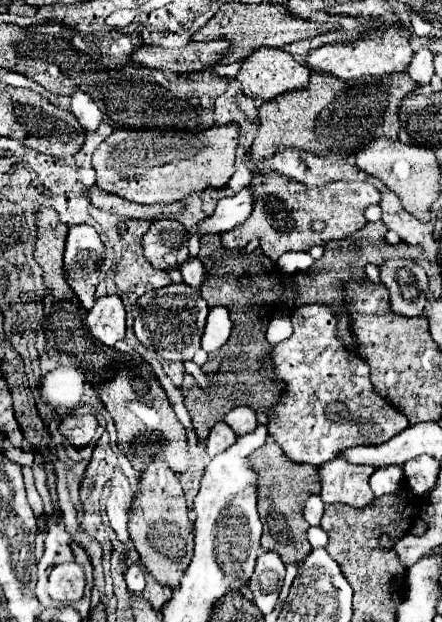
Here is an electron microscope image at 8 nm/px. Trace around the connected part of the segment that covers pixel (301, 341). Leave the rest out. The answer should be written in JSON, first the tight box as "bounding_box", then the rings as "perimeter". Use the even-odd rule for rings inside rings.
{"bounding_box":[264,304,408,466],"perimeter":[[[306,304],[292,312],[290,316],[294,334],[276,344],[270,346],[270,356],[264,360],[264,366],[274,366],[276,378],[284,384],[282,396],[278,404],[268,412],[268,432],[276,440],[276,444],[288,454],[290,460],[298,464],[314,464],[322,466],[332,456],[344,452],[352,446],[374,446],[390,440],[392,436],[400,434],[400,430],[406,430],[408,418],[386,404],[376,392],[370,382],[370,368],[368,364],[358,356],[348,352],[342,342],[336,338],[336,318],[332,314],[330,306],[324,304]]]}

